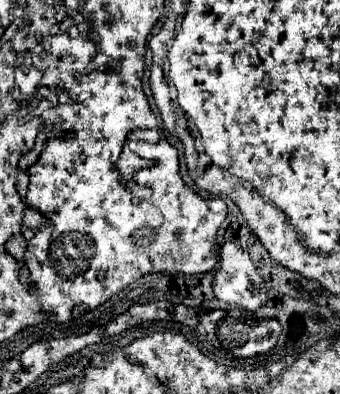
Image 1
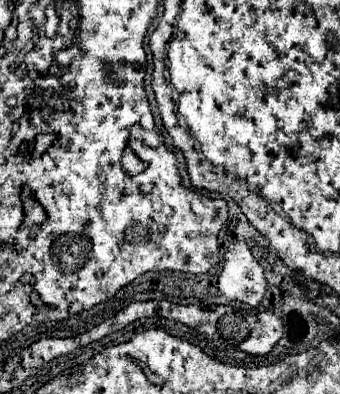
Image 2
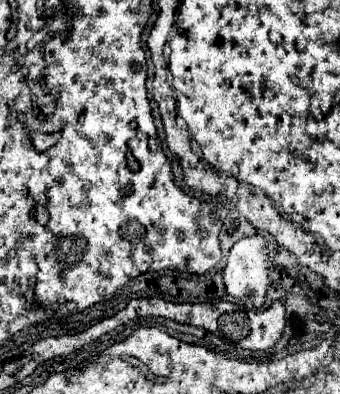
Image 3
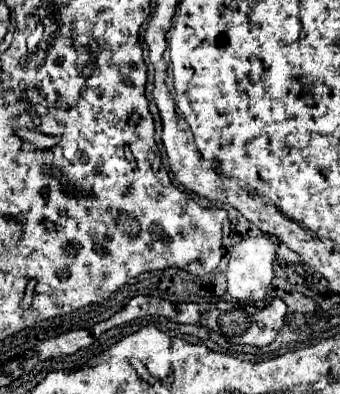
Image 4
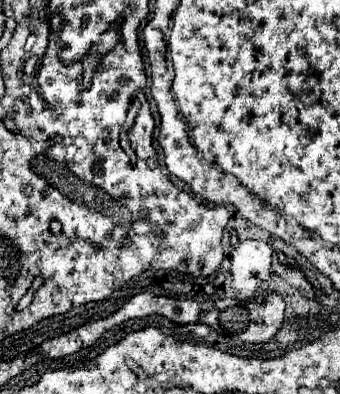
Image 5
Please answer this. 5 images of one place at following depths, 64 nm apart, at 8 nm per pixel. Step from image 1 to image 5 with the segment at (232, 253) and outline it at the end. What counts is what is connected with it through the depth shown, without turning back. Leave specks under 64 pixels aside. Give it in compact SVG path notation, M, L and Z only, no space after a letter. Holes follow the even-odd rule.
M246 240L234 250L230 270L232 288L238 290L238 298L256 298L262 294L260 290L270 280L270 260L272 246L262 240Z

